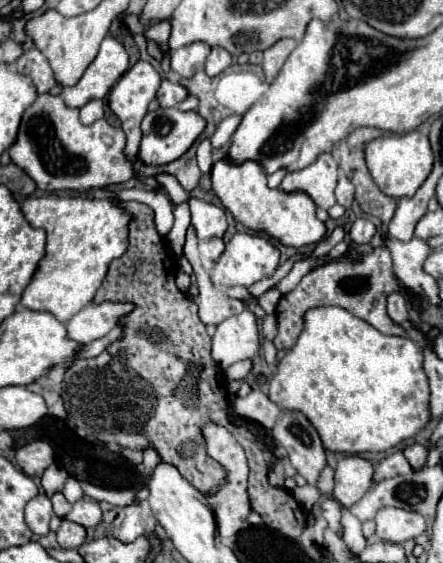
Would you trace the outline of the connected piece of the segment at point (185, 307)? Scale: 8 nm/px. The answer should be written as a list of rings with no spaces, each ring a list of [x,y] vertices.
[[[121,201],[119,207],[131,215],[131,221],[129,221],[129,249],[121,257],[121,267],[117,271],[125,271],[137,267],[139,261],[147,261],[147,279],[135,279],[135,273],[123,275],[113,271],[107,273],[103,285],[95,293],[93,303],[115,301],[115,303],[133,303],[135,307],[117,321],[119,327],[123,329],[123,337],[119,341],[109,345],[107,351],[103,351],[101,355],[93,359],[75,359],[75,363],[67,367],[63,381],[63,401],[69,417],[89,437],[93,435],[105,443],[119,443],[123,447],[133,447],[133,449],[145,449],[153,445],[159,457],[167,463],[173,463],[179,469],[179,473],[185,479],[189,479],[201,493],[213,493],[219,485],[225,483],[225,469],[207,455],[207,447],[201,437],[203,425],[223,423],[223,427],[227,427],[245,447],[251,467],[249,483],[251,487],[259,487],[259,489],[249,489],[253,511],[257,511],[271,529],[283,533],[289,539],[299,539],[307,525],[305,511],[299,505],[297,507],[293,505],[293,497],[287,493],[287,489],[267,487],[269,471],[261,455],[261,449],[257,447],[257,443],[239,435],[235,425],[227,419],[225,409],[229,407],[229,403],[225,387],[221,383],[221,369],[211,359],[211,337],[207,335],[203,321],[197,315],[197,303],[191,297],[187,297],[183,291],[179,291],[179,287],[175,285],[175,277],[169,275],[169,263],[165,265],[167,253],[163,247],[163,237],[157,233],[153,223],[153,209],[137,201]]]

